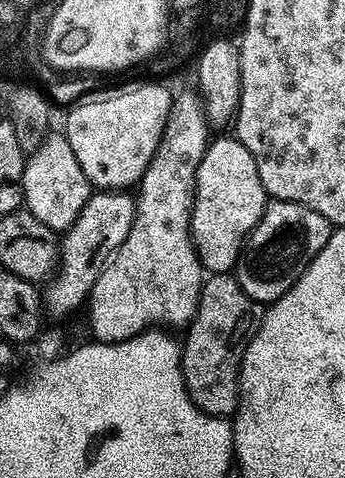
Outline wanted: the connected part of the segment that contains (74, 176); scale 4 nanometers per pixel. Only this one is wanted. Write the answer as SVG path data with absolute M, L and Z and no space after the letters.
M50 134L40 150L34 156L26 158L21 193L27 210L53 232L68 231L81 216L81 210L87 205L91 194L91 184L83 169L79 169L79 157L75 157L64 134Z

